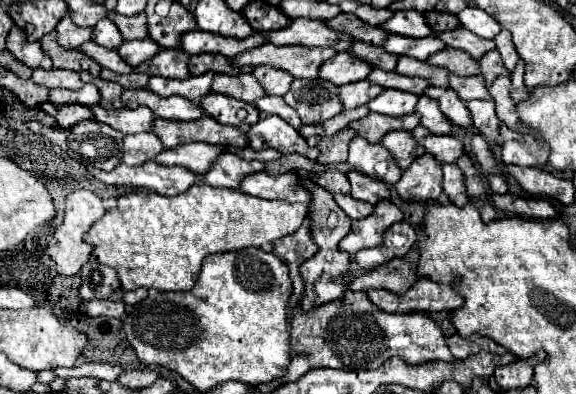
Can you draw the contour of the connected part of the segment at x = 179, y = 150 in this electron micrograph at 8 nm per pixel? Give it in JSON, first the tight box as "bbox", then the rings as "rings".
{"bbox":[154,142,226,174],"rings":[[[192,142],[164,150],[154,160],[164,166],[184,166],[192,172],[202,174],[206,172],[206,168],[210,168],[210,164],[214,164],[214,156],[222,156],[222,152],[226,152],[226,148],[222,146]]]}

